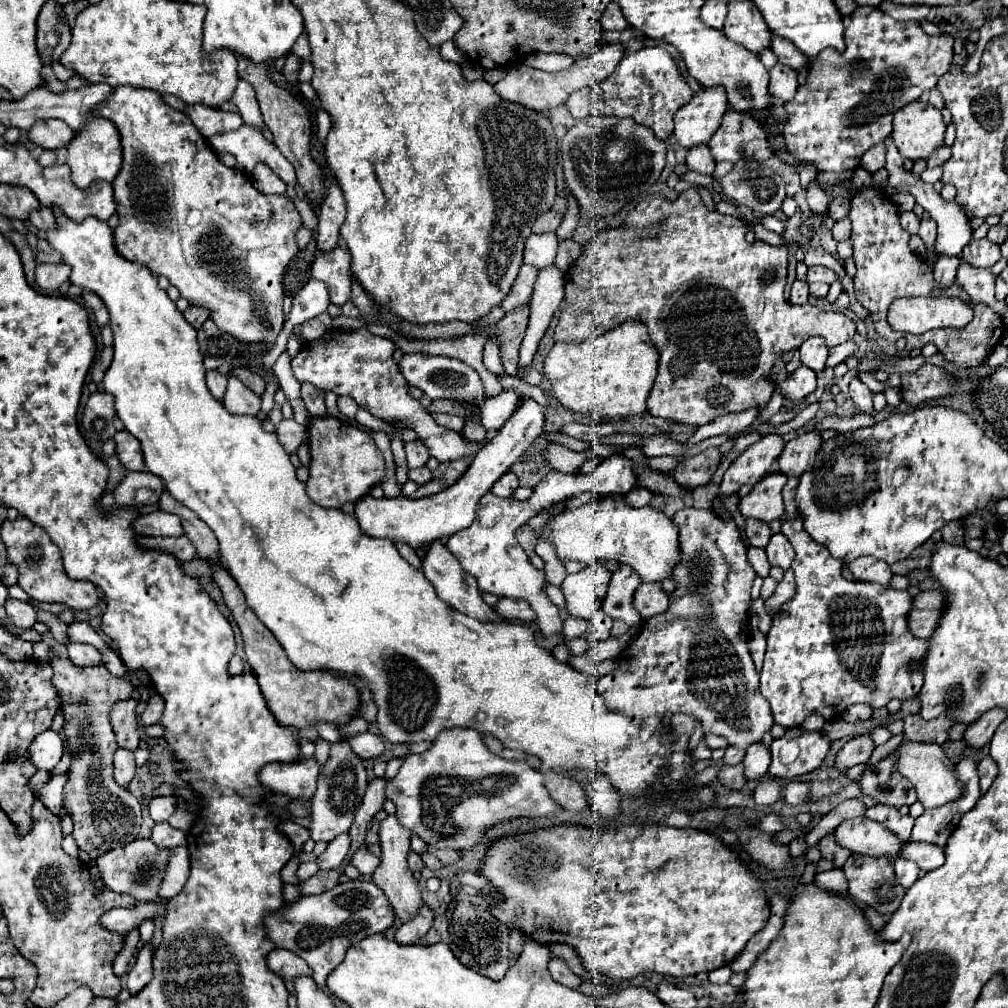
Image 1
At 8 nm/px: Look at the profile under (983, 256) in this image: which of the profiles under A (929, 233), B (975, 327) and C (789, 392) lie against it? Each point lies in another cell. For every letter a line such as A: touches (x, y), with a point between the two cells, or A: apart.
A: apart
B: apart
C: apart

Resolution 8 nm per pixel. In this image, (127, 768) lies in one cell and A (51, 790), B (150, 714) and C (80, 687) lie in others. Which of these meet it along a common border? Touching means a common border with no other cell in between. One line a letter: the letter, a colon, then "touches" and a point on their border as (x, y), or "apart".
A: apart
B: apart
C: touches (113, 772)

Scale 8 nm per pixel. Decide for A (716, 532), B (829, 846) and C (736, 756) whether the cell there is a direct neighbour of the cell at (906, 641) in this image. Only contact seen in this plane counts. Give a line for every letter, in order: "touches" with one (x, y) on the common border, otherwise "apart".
A: touches (765, 698)
B: apart
C: apart

